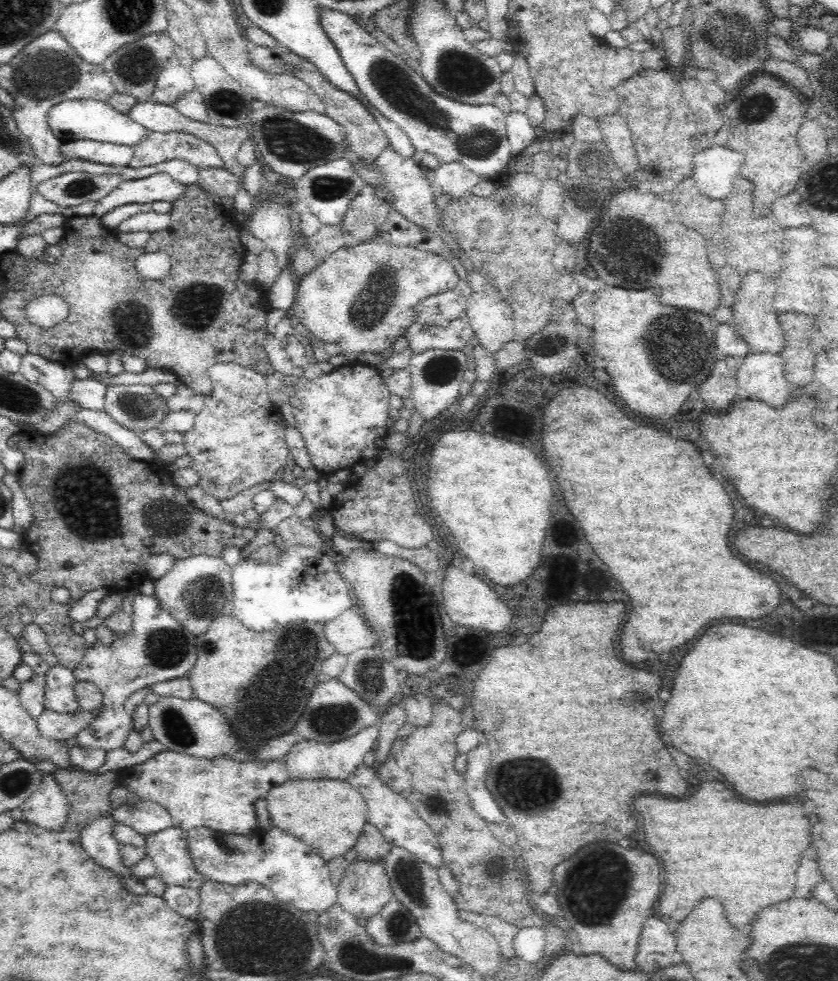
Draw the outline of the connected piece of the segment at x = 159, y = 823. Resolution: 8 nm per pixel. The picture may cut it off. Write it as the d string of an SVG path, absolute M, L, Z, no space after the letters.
M140 800L133 806L124 803L114 812L114 819L142 836L152 836L173 827L170 814L164 807L150 800Z

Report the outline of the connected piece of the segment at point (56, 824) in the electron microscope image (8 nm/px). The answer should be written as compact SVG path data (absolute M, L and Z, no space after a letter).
M45 773L38 788L21 804L23 821L50 831L62 830L66 818L64 791L53 776Z

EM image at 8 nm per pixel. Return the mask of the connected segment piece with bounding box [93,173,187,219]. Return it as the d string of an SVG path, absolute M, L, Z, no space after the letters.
M156 173L135 181L121 181L118 188L97 201L93 215L101 219L107 212L125 204L151 204L158 200L172 204L186 189L187 185L176 182L168 173Z

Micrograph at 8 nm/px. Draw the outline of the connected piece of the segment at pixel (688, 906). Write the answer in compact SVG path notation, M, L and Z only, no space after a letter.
M706 782L702 784L702 788L692 794L690 800L668 800L668 798L636 798L636 812L640 812L642 816L642 822L644 822L644 832L646 832L646 840L648 844L654 848L654 854L658 856L658 860L662 862L664 870L666 870L666 884L662 888L662 894L660 894L660 904L658 904L658 910L660 914L664 914L674 920L682 920L686 914L690 914L690 910L698 904L698 900L702 898L716 898L722 902L724 906L724 912L728 922L732 926L746 926L754 920L754 916L770 906L770 904L776 904L776 902L782 902L782 900L788 900L794 892L794 882L796 882L796 868L798 868L798 862L802 858L802 852L806 850L806 846L810 844L808 842L808 836L810 836L810 822L806 820L806 816L802 816L802 810L794 810L794 806L786 806L786 804L776 804L776 806L758 806L758 804L746 804L746 802L740 802L724 784L720 782Z

